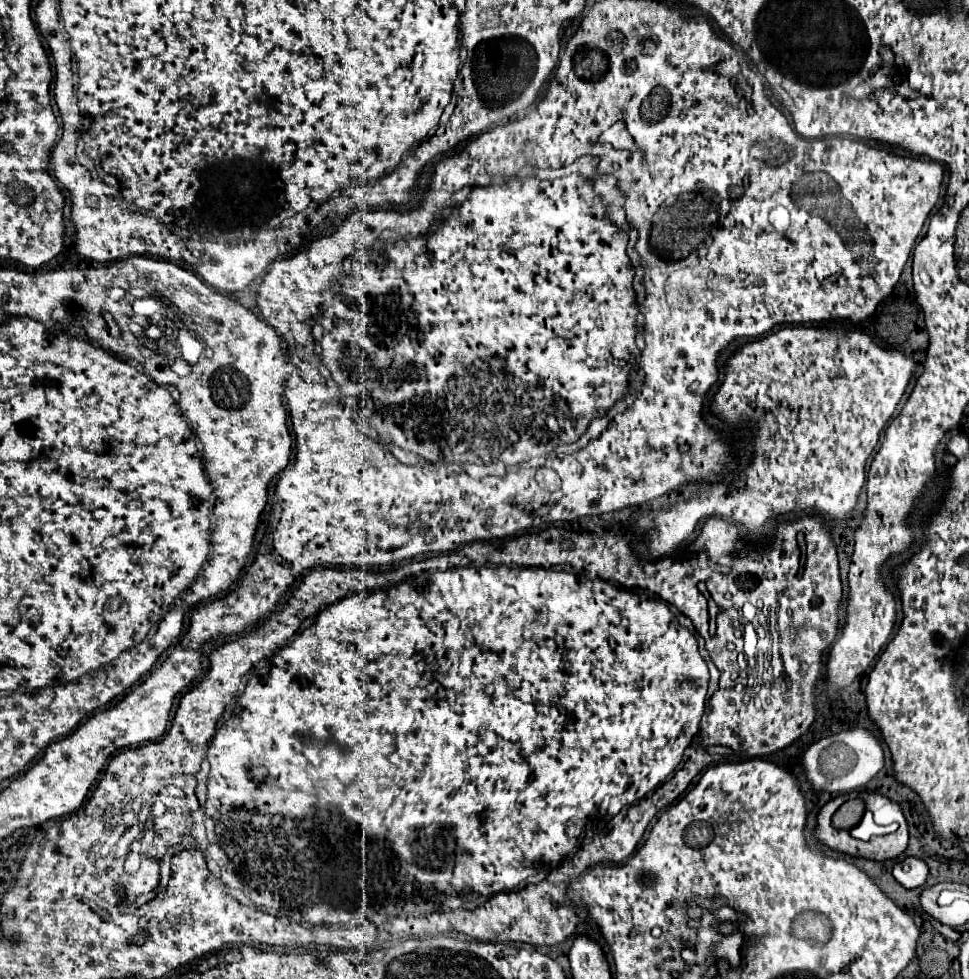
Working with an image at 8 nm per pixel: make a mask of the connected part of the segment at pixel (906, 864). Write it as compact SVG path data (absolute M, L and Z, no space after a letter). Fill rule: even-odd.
M907 857L901 863L893 867L893 877L905 887L905 889L915 889L925 883L929 875L929 867L915 857Z

